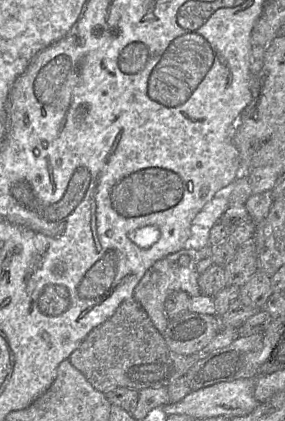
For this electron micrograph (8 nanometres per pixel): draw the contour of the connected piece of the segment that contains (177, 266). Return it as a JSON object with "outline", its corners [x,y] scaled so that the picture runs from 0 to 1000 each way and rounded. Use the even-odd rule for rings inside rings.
{"outline":[[[642,589],[554,618],[509,646],[474,682],[467,705],[498,727],[565,793],[579,789],[596,760],[579,741],[579,715],[589,703],[621,691],[649,691],[667,705],[705,698],[695,675],[702,651],[688,641],[688,601],[691,594],[677,589]]]}

